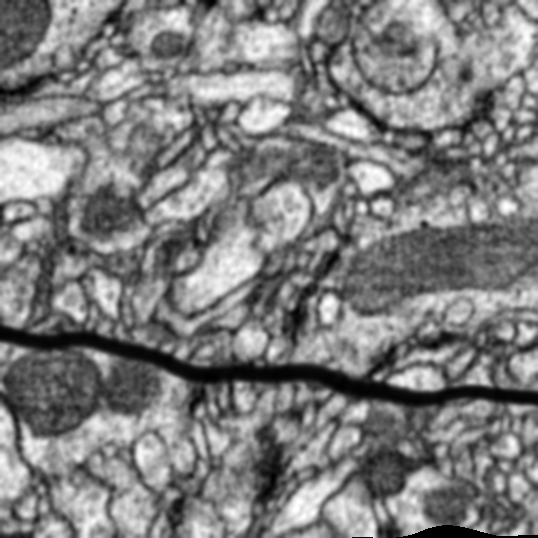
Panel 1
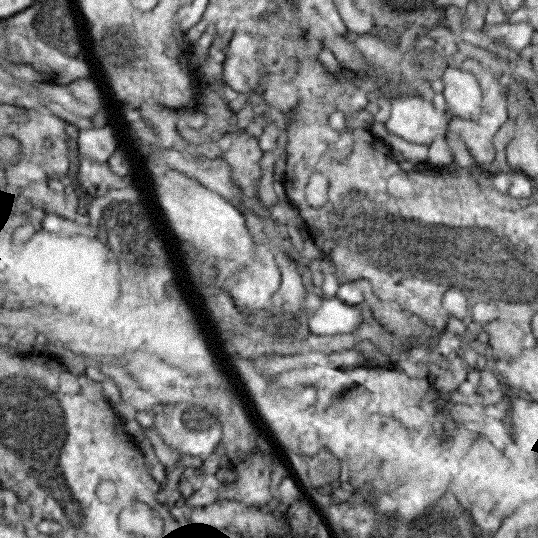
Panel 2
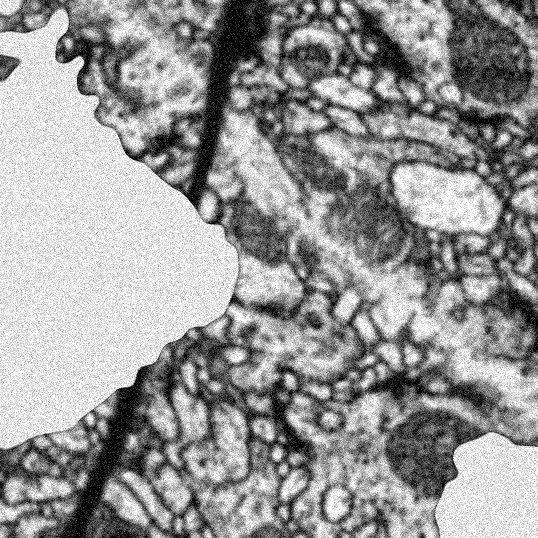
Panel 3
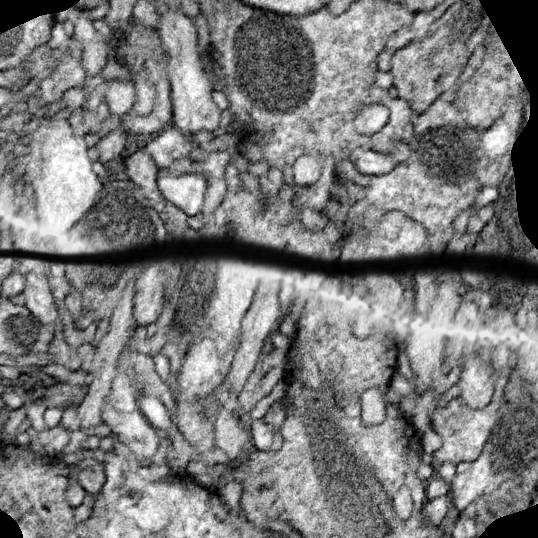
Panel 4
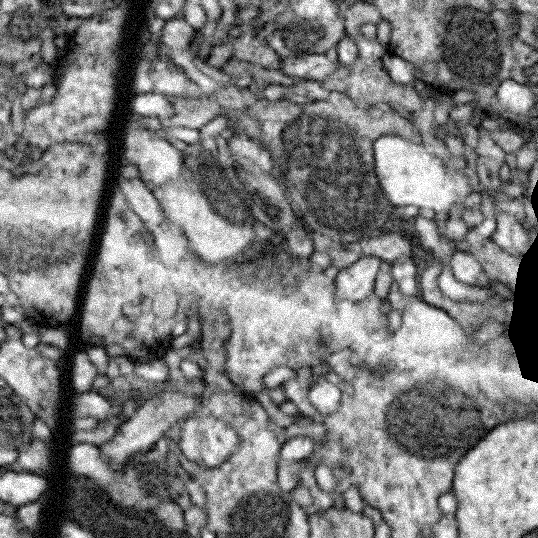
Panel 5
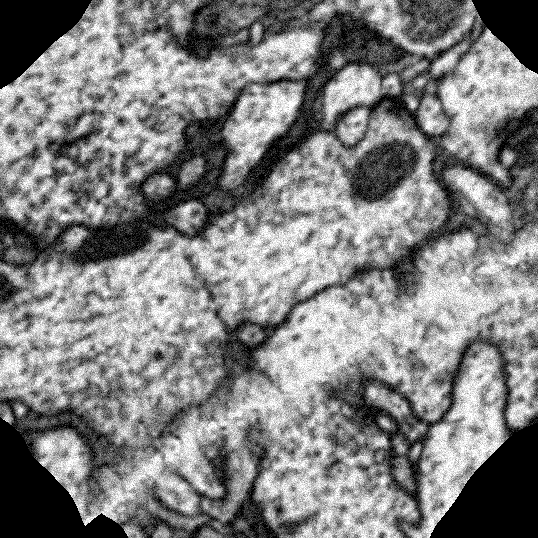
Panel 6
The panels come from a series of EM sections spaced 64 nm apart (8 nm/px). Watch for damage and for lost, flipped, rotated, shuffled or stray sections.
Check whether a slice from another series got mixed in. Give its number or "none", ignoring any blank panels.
6

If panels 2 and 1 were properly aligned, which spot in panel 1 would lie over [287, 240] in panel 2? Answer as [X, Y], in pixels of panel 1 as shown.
[311, 251]

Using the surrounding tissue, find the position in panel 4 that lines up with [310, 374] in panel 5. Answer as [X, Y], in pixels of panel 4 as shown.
[296, 194]

